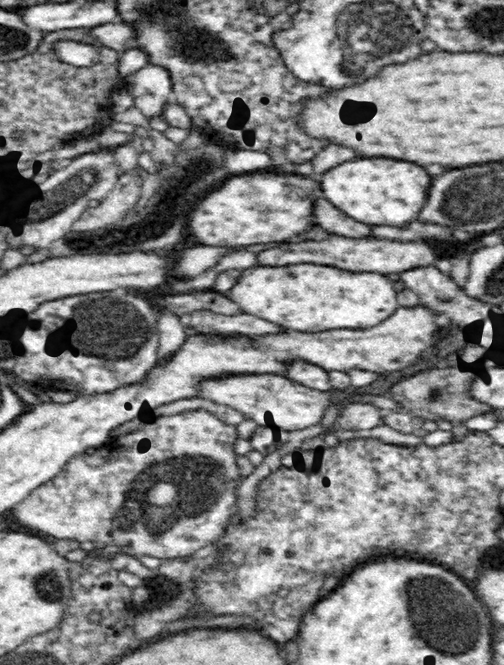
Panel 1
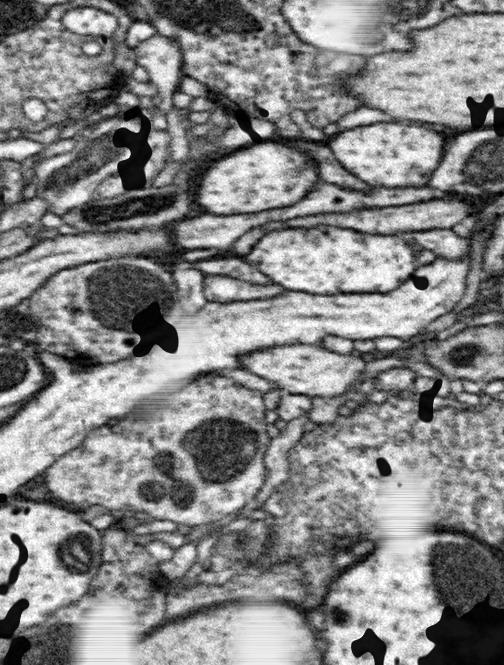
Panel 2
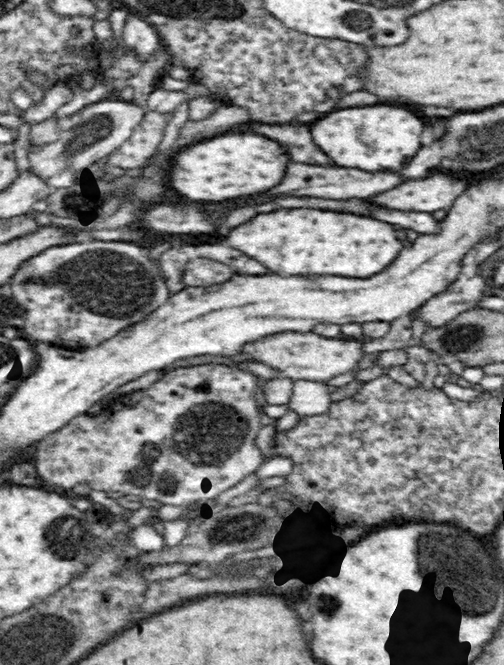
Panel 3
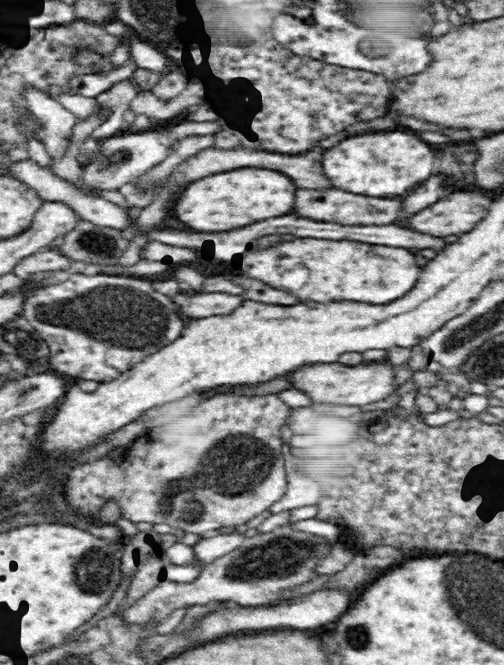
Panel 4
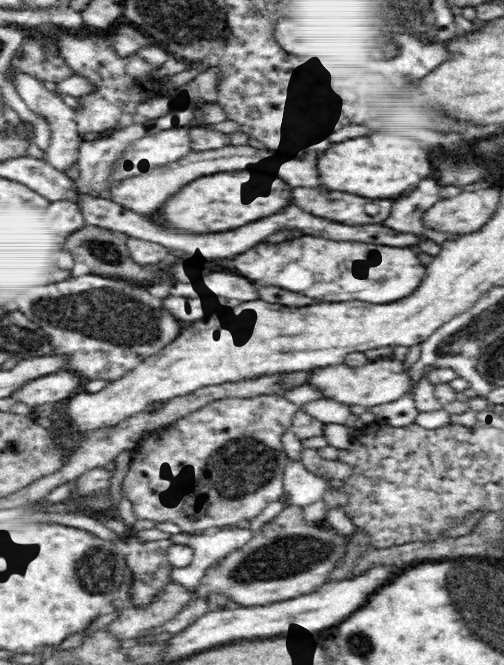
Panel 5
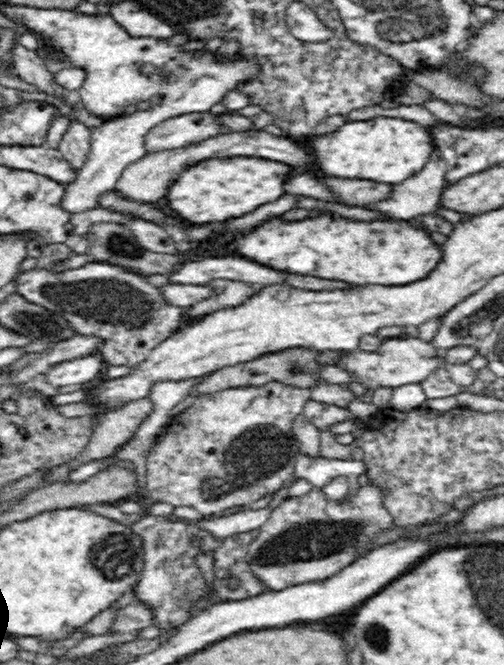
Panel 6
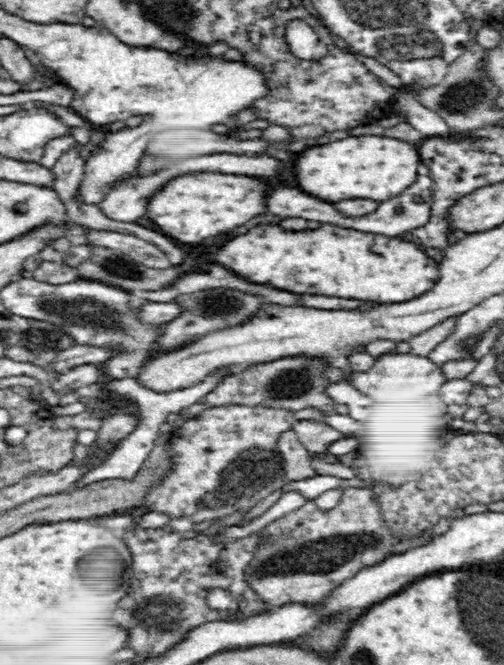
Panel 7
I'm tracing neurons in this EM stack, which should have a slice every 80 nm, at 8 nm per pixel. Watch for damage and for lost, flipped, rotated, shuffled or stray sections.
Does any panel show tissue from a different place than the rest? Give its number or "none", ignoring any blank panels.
none

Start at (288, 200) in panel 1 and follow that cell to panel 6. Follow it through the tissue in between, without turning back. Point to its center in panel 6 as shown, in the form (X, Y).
(216, 191)

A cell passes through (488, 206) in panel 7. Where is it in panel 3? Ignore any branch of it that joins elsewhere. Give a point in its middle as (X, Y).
(438, 193)

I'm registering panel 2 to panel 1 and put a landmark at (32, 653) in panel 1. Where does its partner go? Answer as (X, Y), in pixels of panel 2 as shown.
(58, 624)

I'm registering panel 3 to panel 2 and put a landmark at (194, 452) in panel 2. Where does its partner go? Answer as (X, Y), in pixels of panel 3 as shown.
(178, 437)

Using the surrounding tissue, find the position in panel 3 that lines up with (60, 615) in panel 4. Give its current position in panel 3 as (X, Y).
(34, 580)

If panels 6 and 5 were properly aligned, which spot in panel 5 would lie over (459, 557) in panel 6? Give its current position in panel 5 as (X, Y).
(445, 576)

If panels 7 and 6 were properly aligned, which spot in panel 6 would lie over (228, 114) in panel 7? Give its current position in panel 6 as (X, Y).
(235, 99)

